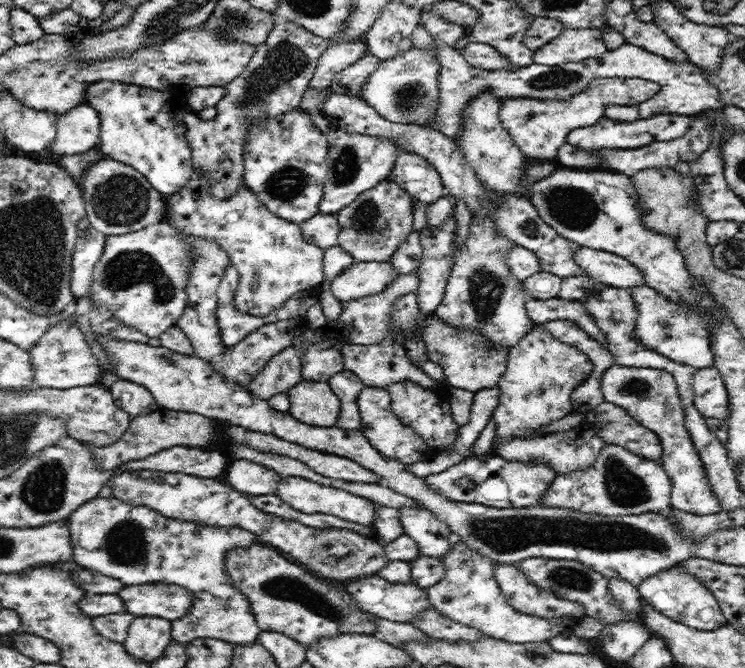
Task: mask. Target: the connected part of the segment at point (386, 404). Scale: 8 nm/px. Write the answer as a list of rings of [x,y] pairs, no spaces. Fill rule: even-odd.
[[[367,386],[360,391],[356,404],[360,413],[358,428],[370,443],[383,455],[409,465],[424,459],[431,459],[435,453],[430,449],[412,428],[402,425],[391,411],[391,396],[386,389]]]

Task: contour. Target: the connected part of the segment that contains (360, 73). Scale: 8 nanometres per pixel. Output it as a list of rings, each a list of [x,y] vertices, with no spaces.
[[[372,53],[358,59],[352,66],[336,74],[330,84],[330,90],[344,96],[361,96],[364,83],[378,68],[379,58]]]

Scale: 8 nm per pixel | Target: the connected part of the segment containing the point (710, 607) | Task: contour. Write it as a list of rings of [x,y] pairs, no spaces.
[[[686,561],[674,563],[648,575],[640,581],[638,588],[639,594],[656,610],[678,622],[686,623],[688,626],[702,630],[714,630],[726,623],[720,603],[711,589],[698,575],[694,575],[686,567]]]

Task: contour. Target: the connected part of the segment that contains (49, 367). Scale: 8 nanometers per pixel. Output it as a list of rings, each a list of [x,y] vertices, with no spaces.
[[[62,322],[53,326],[40,336],[38,342],[28,351],[30,365],[32,365],[32,385],[35,388],[72,389],[80,386],[94,386],[99,383],[102,368],[92,354],[92,348],[86,336],[69,322]]]

